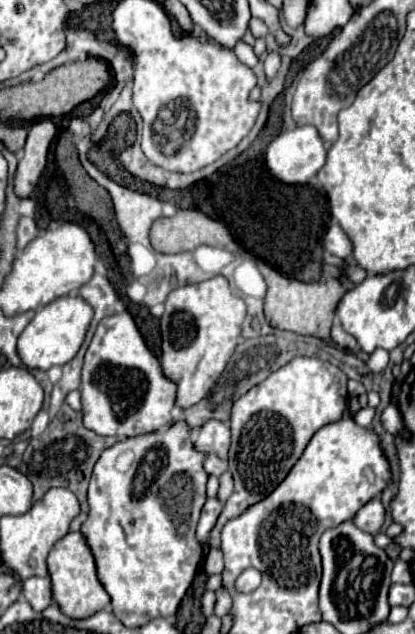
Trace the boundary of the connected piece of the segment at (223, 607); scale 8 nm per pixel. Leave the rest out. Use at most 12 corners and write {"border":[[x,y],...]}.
{"border":[[225,588],[215,592],[213,614],[221,618],[231,608],[231,596]]}

